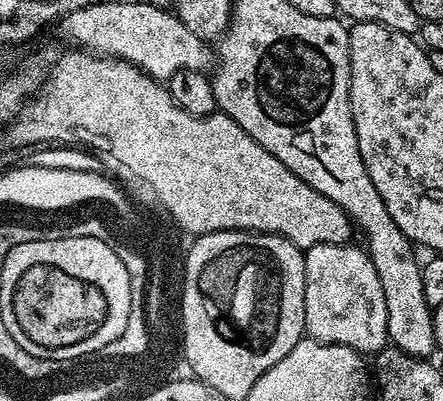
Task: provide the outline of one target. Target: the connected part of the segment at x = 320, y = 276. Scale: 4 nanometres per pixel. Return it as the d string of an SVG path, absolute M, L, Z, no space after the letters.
M323 243L304 251L306 333L322 344L340 344L360 354L374 354L389 344L385 294L370 256L362 247L353 245Z

